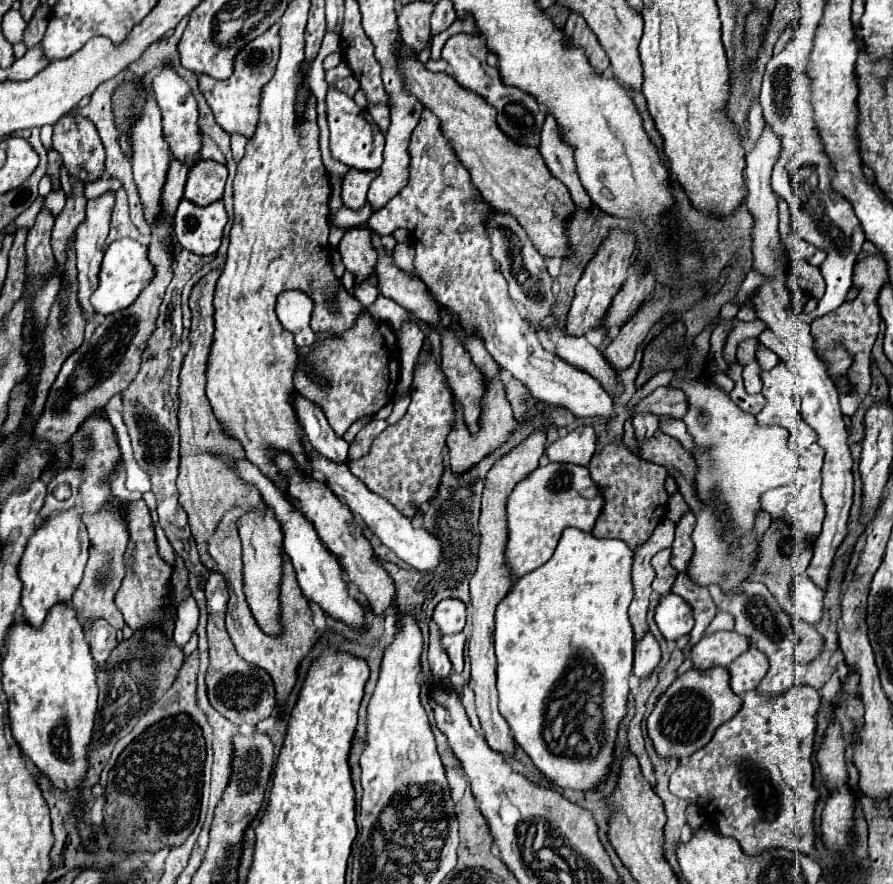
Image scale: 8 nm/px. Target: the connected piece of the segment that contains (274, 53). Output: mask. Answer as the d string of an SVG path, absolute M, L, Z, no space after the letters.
M276 23L266 33L262 33L260 37L256 37L244 49L238 51L238 55L234 57L234 73L228 79L220 81L220 79L214 79L204 73L198 75L202 95L206 97L216 121L228 133L242 133L246 137L250 137L254 133L254 127L258 121L260 91L274 75L276 61L278 61L278 49L280 49L280 37L278 37L278 23Z

